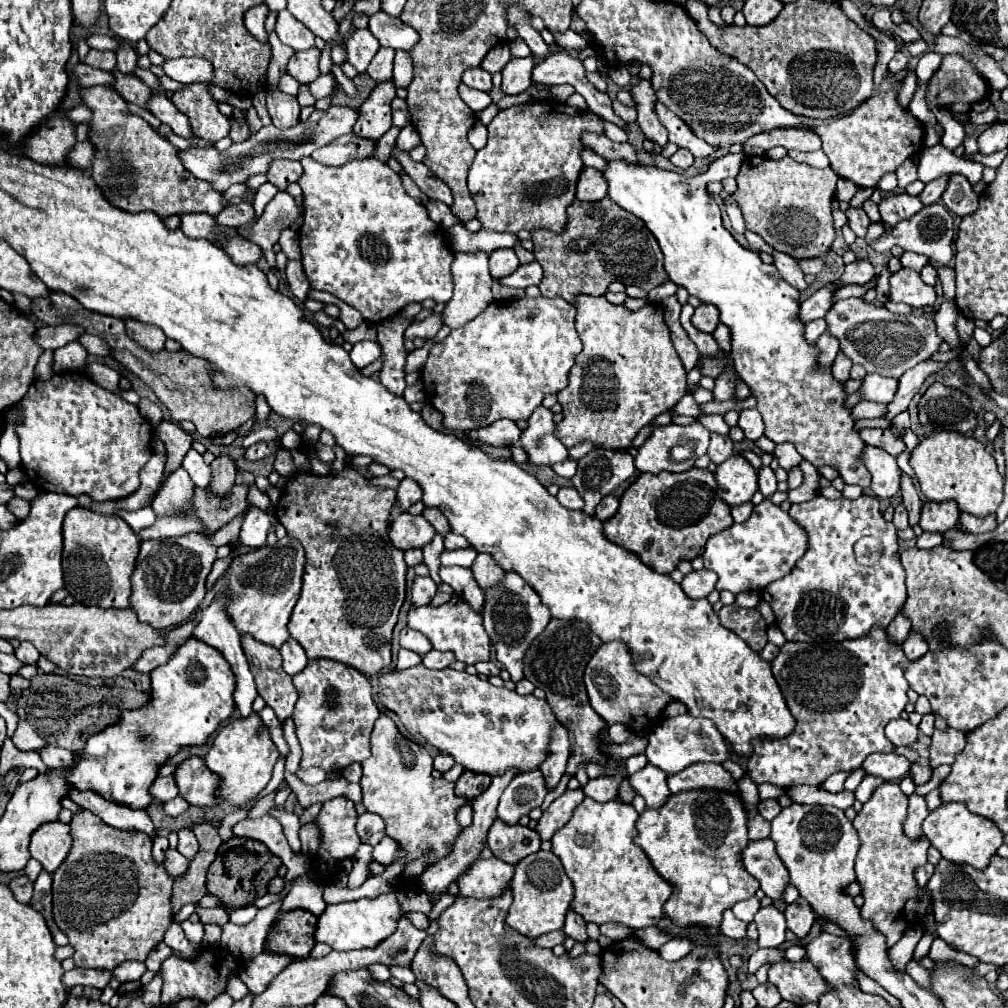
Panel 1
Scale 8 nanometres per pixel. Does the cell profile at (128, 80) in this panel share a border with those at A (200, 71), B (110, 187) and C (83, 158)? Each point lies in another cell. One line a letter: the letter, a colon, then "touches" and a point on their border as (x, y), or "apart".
A: apart
B: touches (120, 94)
C: apart

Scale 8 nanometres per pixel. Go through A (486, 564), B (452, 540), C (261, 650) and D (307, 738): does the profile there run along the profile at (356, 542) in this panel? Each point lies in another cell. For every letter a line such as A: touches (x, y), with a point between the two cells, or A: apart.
A: apart
B: apart
C: apart
D: touches (342, 663)

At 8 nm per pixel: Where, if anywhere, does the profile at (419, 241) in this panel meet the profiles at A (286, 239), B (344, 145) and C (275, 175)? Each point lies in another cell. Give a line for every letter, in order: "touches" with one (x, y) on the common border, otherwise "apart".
A: touches (299, 246)
B: touches (338, 165)
C: touches (301, 171)

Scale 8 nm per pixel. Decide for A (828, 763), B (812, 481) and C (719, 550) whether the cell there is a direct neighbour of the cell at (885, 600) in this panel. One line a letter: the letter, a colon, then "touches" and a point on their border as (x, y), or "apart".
A: touches (836, 640)
B: touches (806, 501)
C: touches (799, 557)

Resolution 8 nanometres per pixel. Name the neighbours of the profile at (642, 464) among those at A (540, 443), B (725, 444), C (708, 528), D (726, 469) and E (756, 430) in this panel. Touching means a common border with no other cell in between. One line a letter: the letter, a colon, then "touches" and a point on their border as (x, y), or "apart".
A: apart
B: touches (709, 442)
C: touches (667, 471)
D: apart
E: apart

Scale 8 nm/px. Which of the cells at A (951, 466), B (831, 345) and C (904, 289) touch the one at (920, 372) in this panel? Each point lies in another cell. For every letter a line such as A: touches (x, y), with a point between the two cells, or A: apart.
A: apart
B: apart
C: apart

